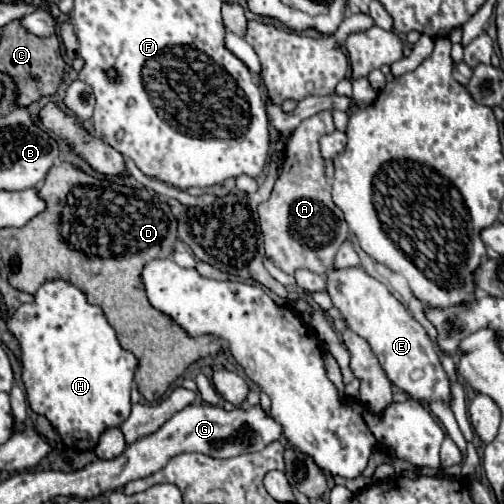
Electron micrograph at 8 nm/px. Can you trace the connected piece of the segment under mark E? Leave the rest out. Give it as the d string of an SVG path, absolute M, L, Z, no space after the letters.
M362 267L328 271L328 293L332 303L344 315L348 327L370 343L376 359L382 363L388 379L406 391L412 399L424 405L432 401L450 403L450 381L440 365L436 347L426 335L424 327L408 313L408 309L382 285L380 281L366 275Z

